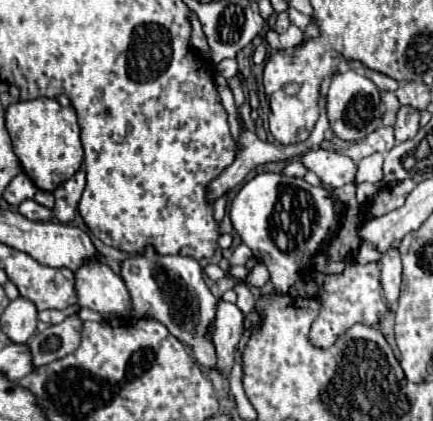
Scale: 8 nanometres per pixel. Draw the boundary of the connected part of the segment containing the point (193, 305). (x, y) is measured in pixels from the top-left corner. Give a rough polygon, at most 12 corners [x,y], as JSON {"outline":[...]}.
{"outline":[[149,247],[121,275],[135,317],[161,321],[215,367],[219,301],[201,263]]}

